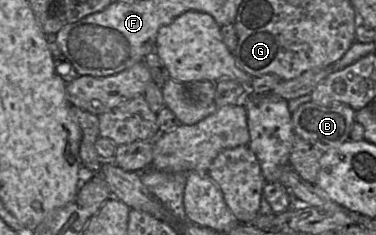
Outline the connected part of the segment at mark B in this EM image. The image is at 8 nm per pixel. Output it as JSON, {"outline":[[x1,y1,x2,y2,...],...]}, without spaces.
{"outline":[[309,101,292,113,294,132,324,153,350,140,355,112,342,102,320,105]]}

